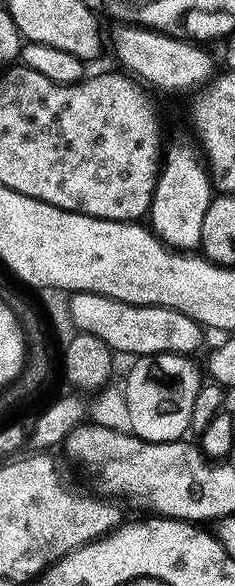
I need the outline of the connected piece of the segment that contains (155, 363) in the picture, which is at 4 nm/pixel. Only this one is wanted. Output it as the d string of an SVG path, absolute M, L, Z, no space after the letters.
M146 355L138 364L127 372L124 380L128 408L131 409L132 434L144 443L179 443L190 434L193 425L195 403L203 386L203 371L193 364L194 360L187 355Z

